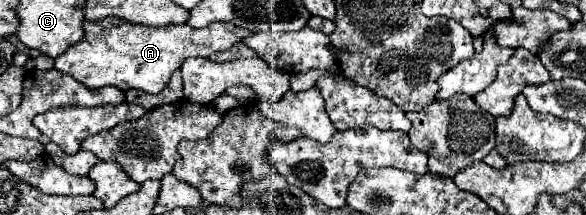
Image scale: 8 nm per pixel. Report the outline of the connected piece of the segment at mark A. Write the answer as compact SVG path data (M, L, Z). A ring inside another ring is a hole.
M115 16L103 18L99 22L85 20L85 38L69 48L61 56L55 58L55 68L59 72L71 74L75 80L85 84L87 88L103 88L103 86L117 86L121 90L137 88L149 94L159 94L171 74L181 68L181 64L191 56L209 58L215 52L225 52L237 42L245 40L251 32L239 28L235 24L215 22L207 28L191 28L189 24L183 26L143 26L131 24L127 20L119 20Z

